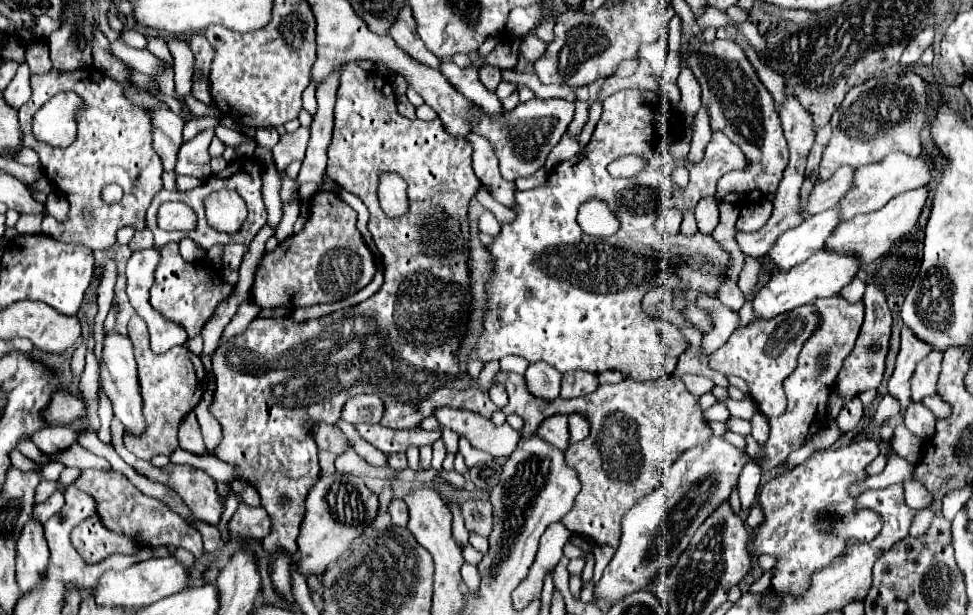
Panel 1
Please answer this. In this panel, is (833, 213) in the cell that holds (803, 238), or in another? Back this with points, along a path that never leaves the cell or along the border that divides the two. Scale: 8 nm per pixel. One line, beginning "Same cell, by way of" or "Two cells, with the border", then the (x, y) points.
Same cell, by way of (807, 238)

